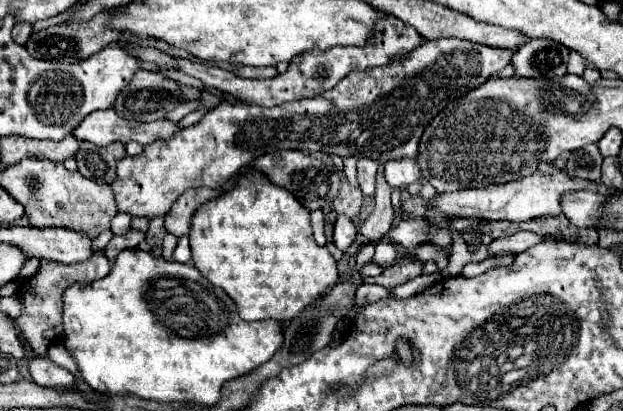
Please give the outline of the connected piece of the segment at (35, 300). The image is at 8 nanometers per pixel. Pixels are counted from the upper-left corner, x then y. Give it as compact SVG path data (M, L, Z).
M100 252L92 262L76 262L76 264L60 264L52 260L42 260L40 270L36 276L28 278L20 286L20 298L24 300L24 314L16 320L18 330L22 332L24 340L30 344L34 354L46 356L48 346L52 342L62 340L62 290L68 288L72 282L94 282L98 278L104 278L110 272L108 258Z

